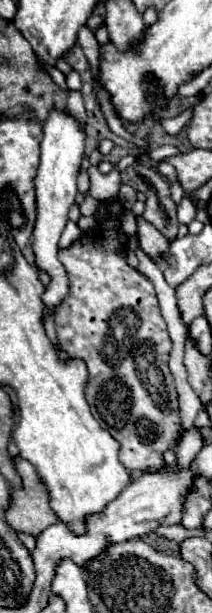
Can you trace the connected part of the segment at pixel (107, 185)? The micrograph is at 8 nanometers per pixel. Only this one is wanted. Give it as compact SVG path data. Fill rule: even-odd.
M88 167L88 175L90 175L90 189L88 195L104 201L104 203L112 203L118 197L118 187L120 187L120 173L114 169L108 175L102 175L96 167Z

